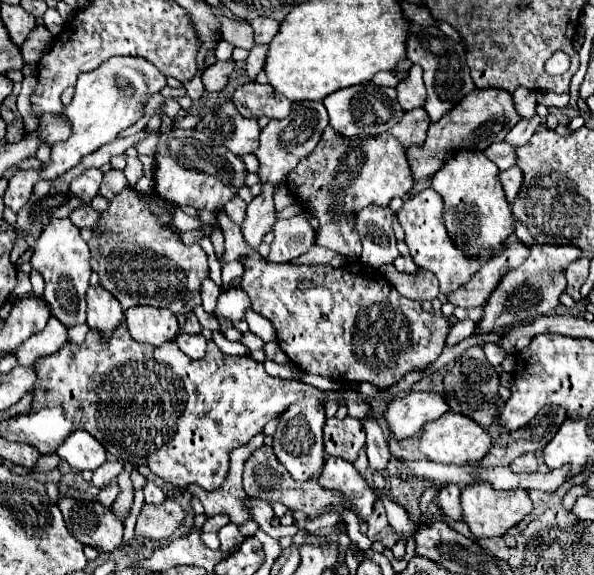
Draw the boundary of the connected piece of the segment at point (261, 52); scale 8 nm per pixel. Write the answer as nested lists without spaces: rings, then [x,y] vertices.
[[[256,44],[252,50],[250,50],[250,56],[246,60],[246,72],[248,72],[248,78],[254,80],[256,74],[264,68],[264,60],[268,56],[268,46],[266,44]]]

